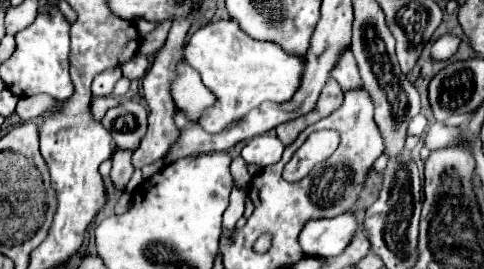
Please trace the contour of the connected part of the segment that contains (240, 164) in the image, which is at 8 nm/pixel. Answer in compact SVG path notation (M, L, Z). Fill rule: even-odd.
M238 155L236 159L232 159L230 171L232 171L234 183L236 183L238 187L242 187L242 189L248 189L252 175L256 175L256 173L260 171L260 167L256 167L256 165L246 165L246 161ZM248 169L250 169L250 173L248 173Z

